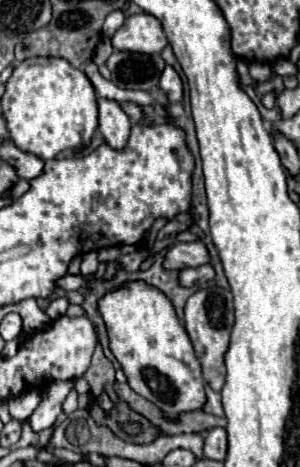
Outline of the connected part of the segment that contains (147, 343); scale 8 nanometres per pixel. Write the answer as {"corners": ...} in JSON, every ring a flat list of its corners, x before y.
{"corners":[[130,280,120,284,118,288,106,292,98,300,98,312,106,324,108,346,116,360,120,362,130,388,142,398,154,402,168,420,178,420,184,412,202,410,206,404,206,382,202,376,202,366,194,356,194,346,190,344,190,336,186,336,184,324,178,320,176,310,170,298,160,292,156,286,146,284,144,280]]}

